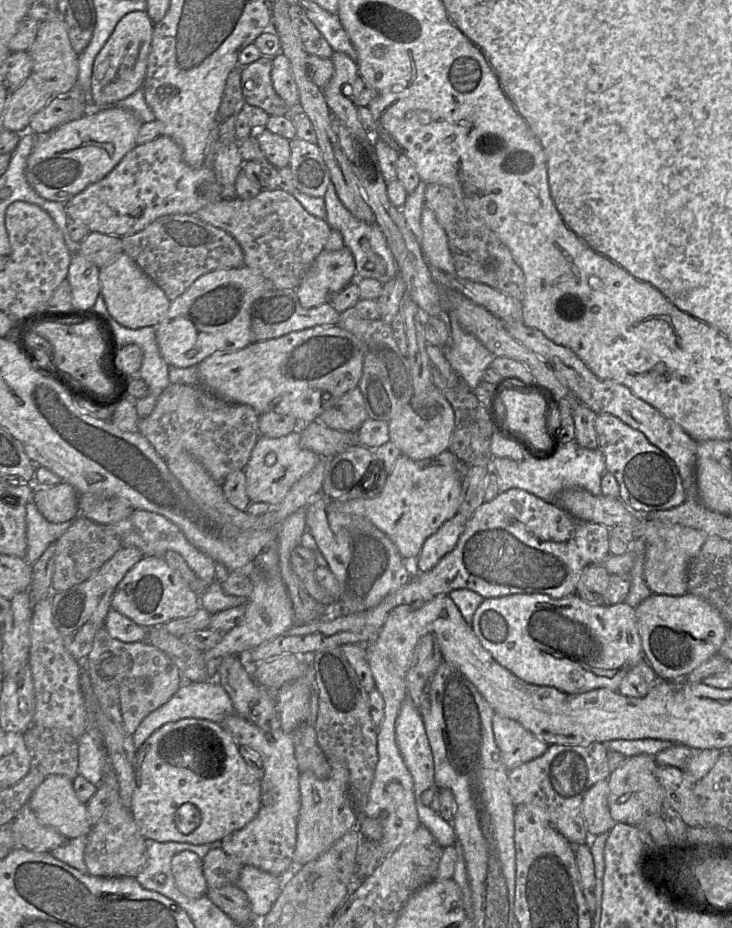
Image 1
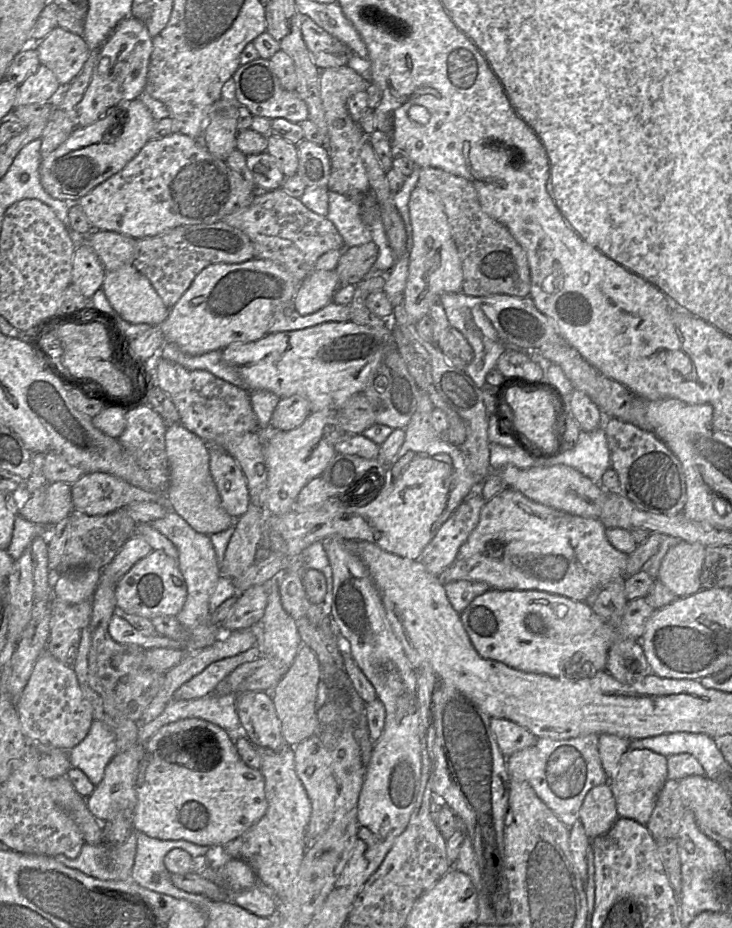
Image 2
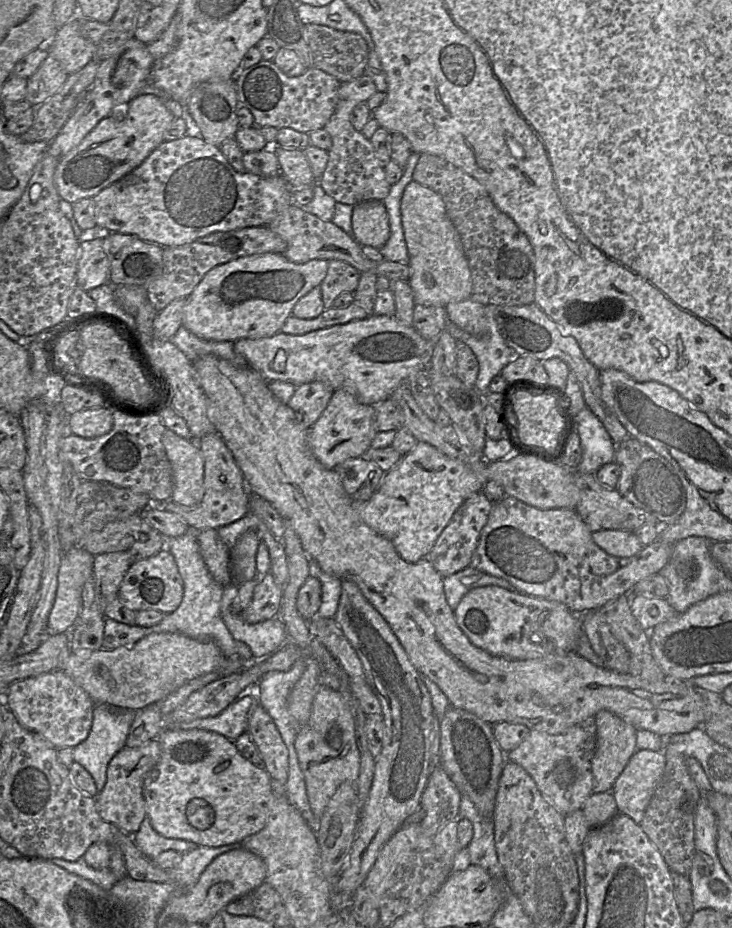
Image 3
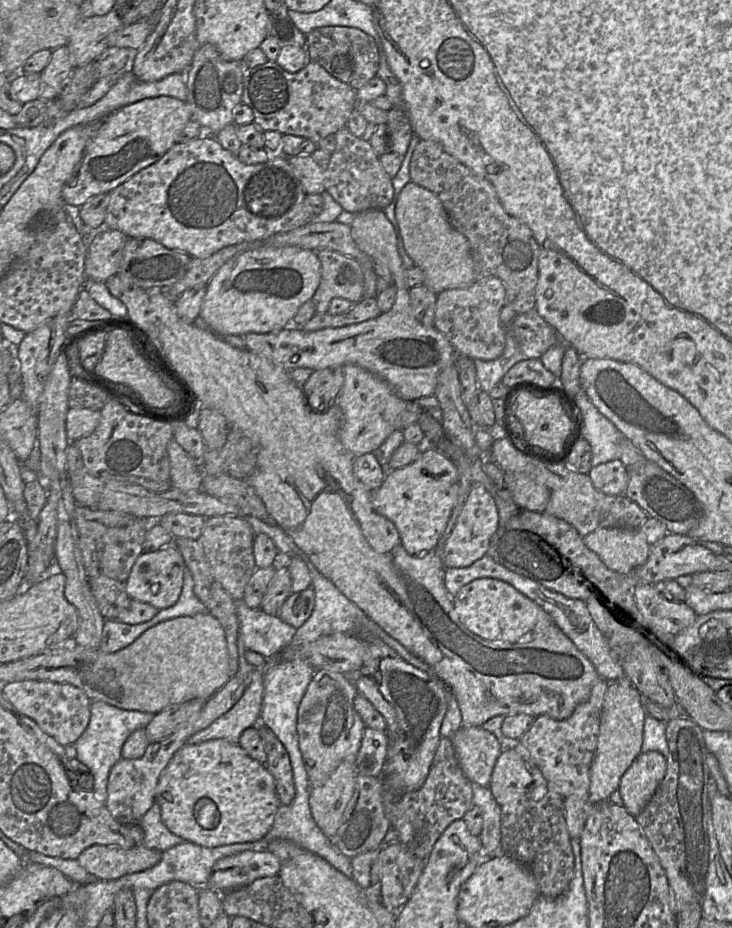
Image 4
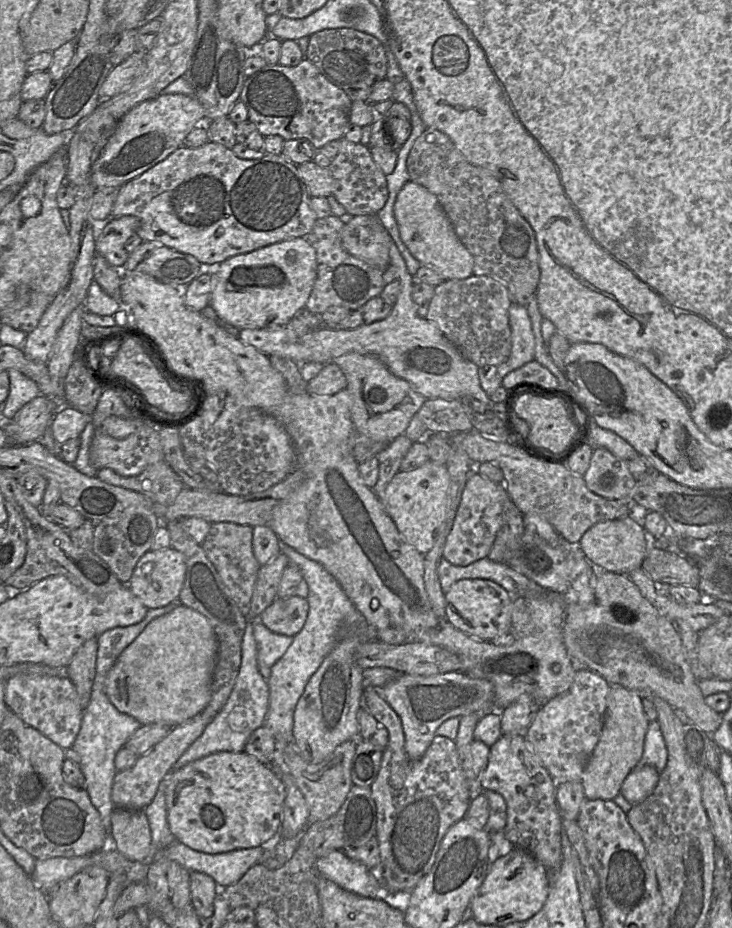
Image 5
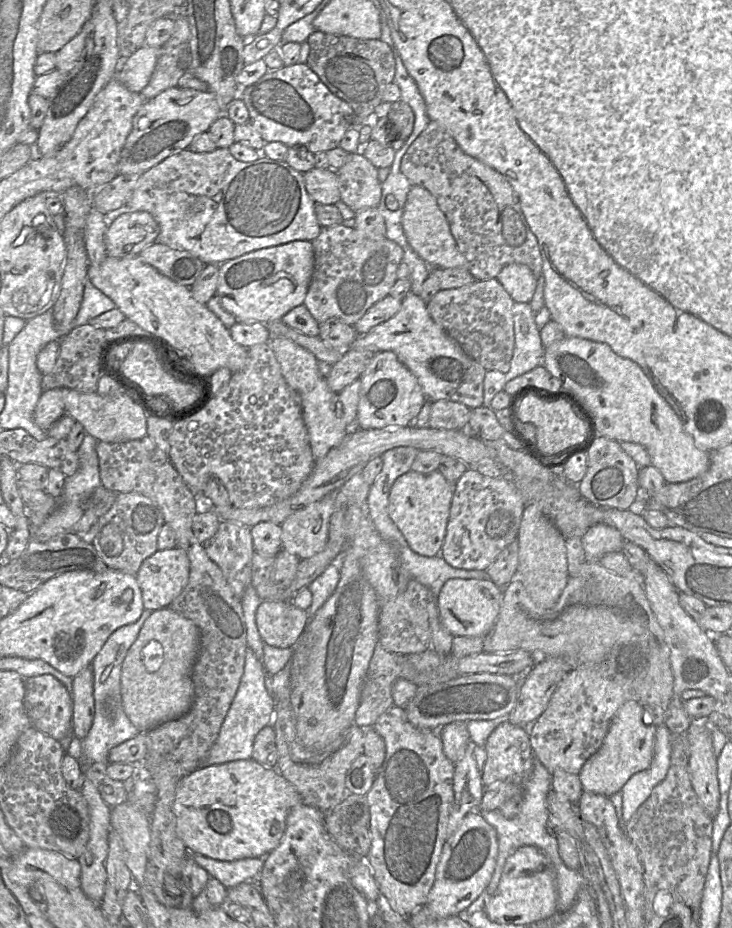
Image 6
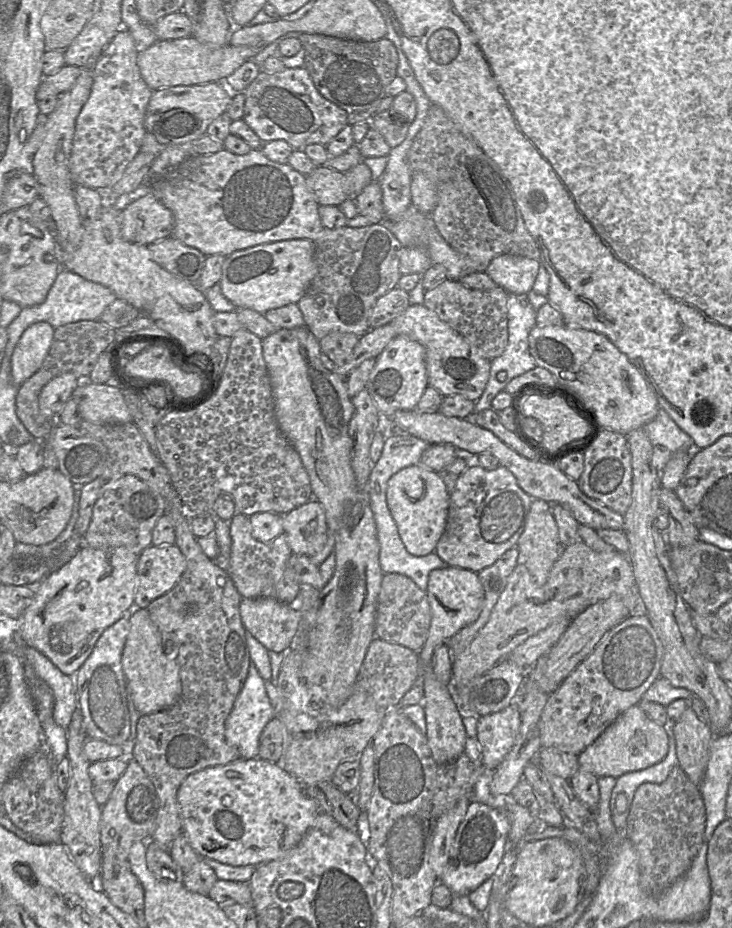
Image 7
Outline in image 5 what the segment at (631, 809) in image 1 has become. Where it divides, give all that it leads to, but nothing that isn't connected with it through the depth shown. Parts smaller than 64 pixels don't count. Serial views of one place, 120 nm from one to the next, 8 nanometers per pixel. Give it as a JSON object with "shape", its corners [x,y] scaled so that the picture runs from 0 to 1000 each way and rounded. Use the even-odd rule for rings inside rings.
{"shape":[[[888,824],[863,830],[850,843],[847,855],[865,869],[880,863],[896,848],[902,833]]]}

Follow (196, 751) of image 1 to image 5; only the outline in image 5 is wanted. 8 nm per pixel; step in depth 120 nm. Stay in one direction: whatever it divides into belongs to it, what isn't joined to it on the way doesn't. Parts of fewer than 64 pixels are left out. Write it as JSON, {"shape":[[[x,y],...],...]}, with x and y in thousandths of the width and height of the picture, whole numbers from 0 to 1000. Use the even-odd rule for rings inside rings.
{"shape":[[[302,809],[264,820],[225,838],[228,885],[240,905],[268,917],[298,920],[359,911],[381,899],[391,851],[367,824],[335,809]]]}

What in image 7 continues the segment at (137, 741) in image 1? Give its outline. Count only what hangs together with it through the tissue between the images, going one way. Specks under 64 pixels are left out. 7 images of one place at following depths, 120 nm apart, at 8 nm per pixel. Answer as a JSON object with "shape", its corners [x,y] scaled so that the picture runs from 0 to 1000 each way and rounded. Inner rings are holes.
{"shape":[[[343,714],[335,736],[307,777],[309,797],[324,807],[328,817],[352,816],[355,792],[362,781],[373,773],[376,773],[376,765],[363,746],[362,733],[357,730],[348,717]]]}

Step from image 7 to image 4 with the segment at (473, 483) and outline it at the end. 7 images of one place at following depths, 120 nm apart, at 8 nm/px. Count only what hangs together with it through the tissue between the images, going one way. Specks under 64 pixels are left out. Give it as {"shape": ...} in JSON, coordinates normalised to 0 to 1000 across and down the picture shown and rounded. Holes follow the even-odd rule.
{"shape":[[[646,522],[608,584],[604,597],[607,612],[639,611],[664,598],[669,581],[680,567],[680,551],[673,536],[660,524]]]}

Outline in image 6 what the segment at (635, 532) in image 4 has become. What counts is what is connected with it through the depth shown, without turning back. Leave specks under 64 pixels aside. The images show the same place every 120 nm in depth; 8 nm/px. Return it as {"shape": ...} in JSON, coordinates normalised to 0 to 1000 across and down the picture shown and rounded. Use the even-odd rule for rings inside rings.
{"shape":[[[816,564],[794,579],[801,603],[818,602],[833,595],[848,595],[854,581],[847,573],[829,565]]]}

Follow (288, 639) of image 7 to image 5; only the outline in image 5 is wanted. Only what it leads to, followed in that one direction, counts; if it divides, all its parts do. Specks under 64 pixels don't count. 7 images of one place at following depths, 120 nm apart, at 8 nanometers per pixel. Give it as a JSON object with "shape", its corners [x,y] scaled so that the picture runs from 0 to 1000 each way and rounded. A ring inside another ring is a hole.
{"shape":[[[399,641],[377,644],[354,667],[372,681],[402,686],[414,677],[421,659],[419,644]]]}

